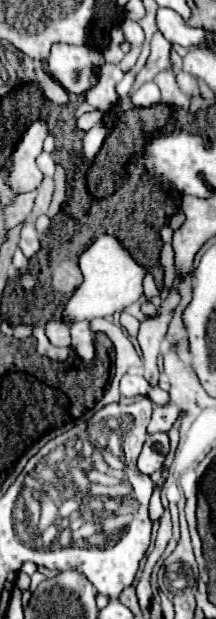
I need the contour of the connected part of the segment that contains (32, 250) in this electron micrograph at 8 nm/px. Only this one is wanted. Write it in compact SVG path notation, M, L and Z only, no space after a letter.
M32 222L24 224L18 246L22 248L22 252L24 252L26 258L32 258L40 250L40 238L38 238L38 232L36 232L36 228L34 228Z

